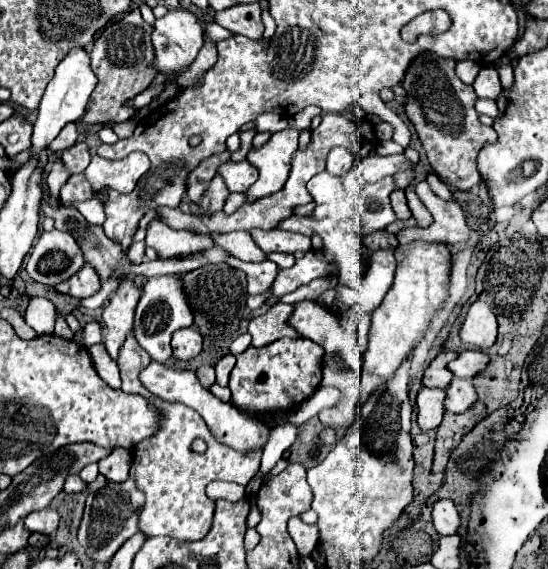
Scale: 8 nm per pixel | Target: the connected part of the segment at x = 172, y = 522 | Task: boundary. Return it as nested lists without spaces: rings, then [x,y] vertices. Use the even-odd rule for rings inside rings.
[[[155,398],[153,404],[163,412],[161,428],[133,448],[133,464],[129,472],[137,480],[137,486],[147,494],[139,528],[147,536],[199,540],[209,532],[213,516],[213,500],[209,500],[205,494],[207,484],[213,480],[227,480],[245,486],[259,468],[261,452],[243,454],[219,444],[205,426],[203,418],[195,410],[189,410],[189,406],[169,404],[159,398]],[[197,436],[205,438],[207,442],[205,454],[191,450]]]

